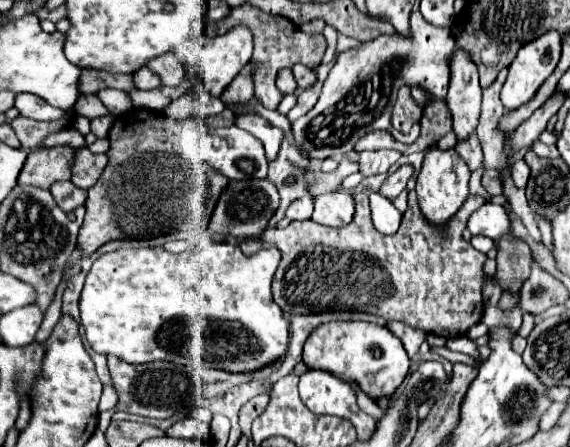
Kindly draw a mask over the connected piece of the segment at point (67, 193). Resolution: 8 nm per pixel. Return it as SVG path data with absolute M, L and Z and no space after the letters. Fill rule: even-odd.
M54 182L50 188L56 204L64 210L64 212L72 212L74 208L82 206L86 202L86 190L76 188L72 182Z

